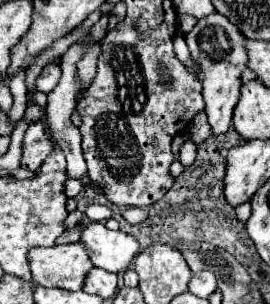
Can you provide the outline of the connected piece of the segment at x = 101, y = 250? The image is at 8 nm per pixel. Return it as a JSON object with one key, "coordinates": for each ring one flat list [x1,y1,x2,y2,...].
{"coordinates":[[90,222,80,232,80,240,96,268,126,272,138,254,138,242,122,230,108,230,102,222]]}

